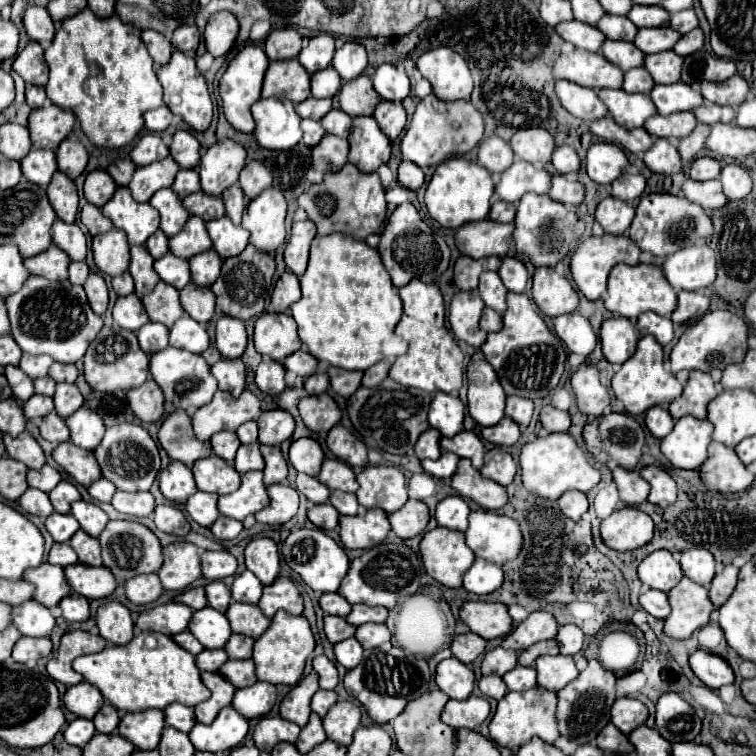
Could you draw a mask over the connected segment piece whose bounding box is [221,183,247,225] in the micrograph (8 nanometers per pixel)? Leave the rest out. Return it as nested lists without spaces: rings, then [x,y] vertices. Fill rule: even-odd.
[[[235,183],[235,185],[231,185],[231,189],[223,191],[223,195],[221,195],[221,197],[223,197],[223,201],[225,201],[227,217],[229,217],[235,225],[239,225],[239,223],[241,223],[243,209],[245,209],[245,203],[247,203],[243,189],[239,189],[239,185]]]

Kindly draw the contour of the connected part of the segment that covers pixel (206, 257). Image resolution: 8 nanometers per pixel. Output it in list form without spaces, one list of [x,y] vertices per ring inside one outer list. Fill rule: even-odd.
[[[209,249],[209,251],[203,251],[203,253],[195,255],[195,257],[191,257],[189,263],[191,263],[193,283],[201,285],[201,287],[209,287],[219,277],[223,261],[221,261],[219,253],[215,253],[215,249]]]

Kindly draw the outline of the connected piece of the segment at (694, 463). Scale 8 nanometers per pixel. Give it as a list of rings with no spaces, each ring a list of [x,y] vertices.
[[[681,417],[661,441],[661,451],[679,469],[699,469],[707,461],[711,433],[713,425],[707,419]]]

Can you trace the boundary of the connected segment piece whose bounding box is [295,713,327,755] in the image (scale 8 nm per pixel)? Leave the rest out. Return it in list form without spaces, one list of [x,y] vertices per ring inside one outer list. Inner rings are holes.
[[[311,713],[311,719],[309,723],[301,729],[301,735],[299,739],[295,741],[295,747],[299,749],[299,753],[309,753],[313,747],[321,745],[323,741],[327,739],[325,731],[323,731],[323,725],[321,725],[321,717],[317,713]]]

